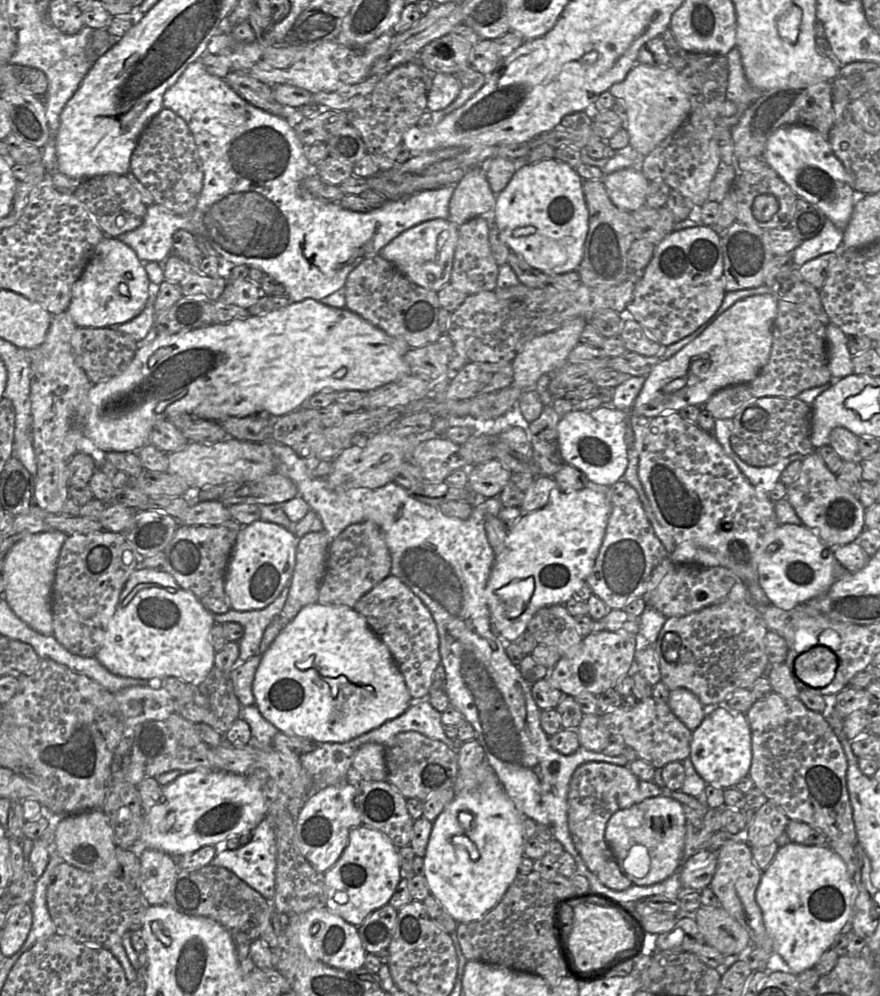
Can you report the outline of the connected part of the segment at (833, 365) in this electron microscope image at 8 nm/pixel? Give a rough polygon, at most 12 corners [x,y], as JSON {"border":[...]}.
{"border":[[826,326],[828,366],[833,379],[854,373],[848,336]]}

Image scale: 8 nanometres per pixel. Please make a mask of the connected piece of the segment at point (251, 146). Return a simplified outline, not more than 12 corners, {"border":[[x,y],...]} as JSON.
{"border":[[192,62],[142,131],[119,235],[173,234],[321,300],[455,186],[366,213],[303,196],[287,119]]}

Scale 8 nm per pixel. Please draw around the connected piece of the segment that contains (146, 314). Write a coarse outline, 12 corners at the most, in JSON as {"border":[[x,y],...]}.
{"border":[[149,284],[144,309],[132,320],[117,326],[138,343],[154,331],[154,304],[160,285]]}

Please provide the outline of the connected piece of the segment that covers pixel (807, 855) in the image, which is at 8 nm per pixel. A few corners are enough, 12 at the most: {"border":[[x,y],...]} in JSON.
{"border":[[789,842],[756,902],[790,972],[850,923],[853,876],[828,845]]}

